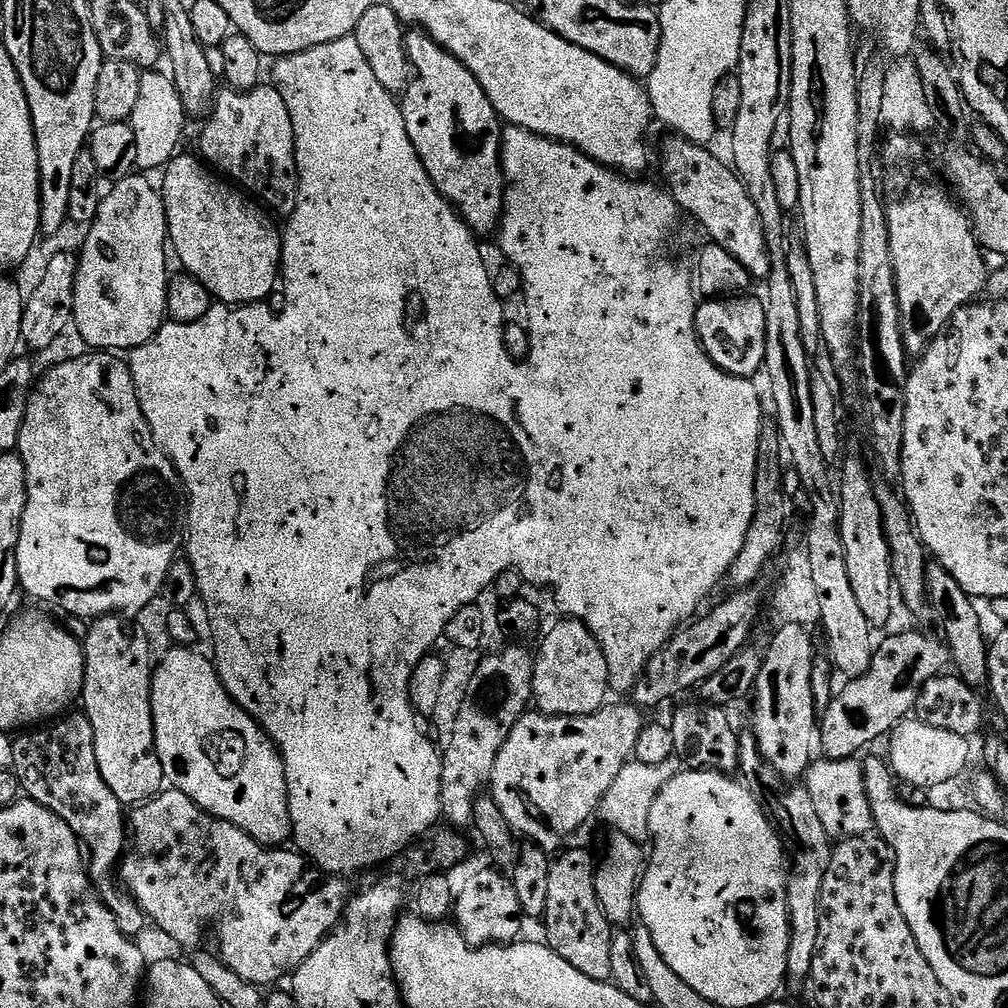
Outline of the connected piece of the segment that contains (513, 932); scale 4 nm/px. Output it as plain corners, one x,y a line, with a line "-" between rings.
492,868
474,873
464,885
459,885
456,894
454,924
472,948
511,944
519,937
516,935
520,932
522,913
518,894
514,891
511,879
503,871

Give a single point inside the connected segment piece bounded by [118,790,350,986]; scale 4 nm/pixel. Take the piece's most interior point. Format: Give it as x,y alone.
189,871

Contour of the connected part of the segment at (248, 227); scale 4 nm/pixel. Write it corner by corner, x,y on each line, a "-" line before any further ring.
196,154
173,156
162,175
168,238
175,259
177,256
184,263
183,271
192,275
219,303
229,306
256,306
275,288
277,291
282,232
268,224
260,213
261,205
217,175

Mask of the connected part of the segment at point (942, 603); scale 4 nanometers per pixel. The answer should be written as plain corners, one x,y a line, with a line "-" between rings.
932,562
928,566
928,590
927,597
929,603
936,607
936,612
940,615
940,620
944,623
943,639
948,645
948,655
953,665
957,664
958,675
974,689
980,690
988,683
988,645
989,641
984,640
984,628
980,625
980,616
976,613
977,601
973,597
966,594
966,590
962,590
962,586
954,580
954,574
950,574
947,569
940,563

